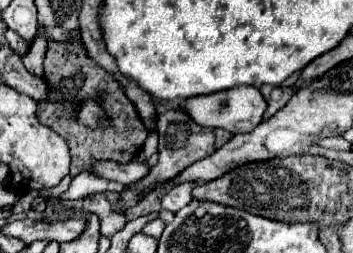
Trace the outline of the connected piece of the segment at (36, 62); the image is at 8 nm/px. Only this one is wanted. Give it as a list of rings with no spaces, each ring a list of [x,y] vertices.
[[[40,32],[34,39],[28,53],[25,53],[21,60],[25,68],[36,76],[43,75],[43,61],[47,51],[47,39],[43,32]]]

